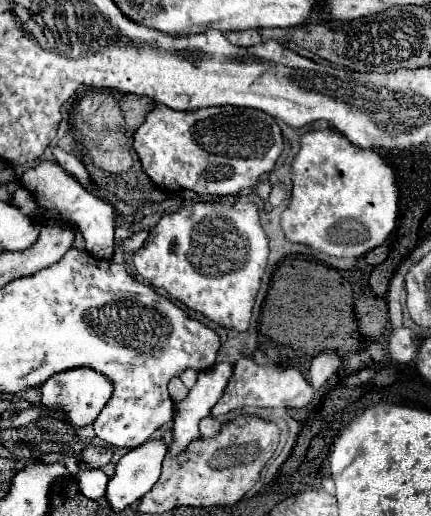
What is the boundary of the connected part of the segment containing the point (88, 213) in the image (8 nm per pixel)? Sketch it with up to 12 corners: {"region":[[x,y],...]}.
{"region":[[65,168],[23,174],[45,220],[81,230],[85,250],[113,258],[113,208]]}

